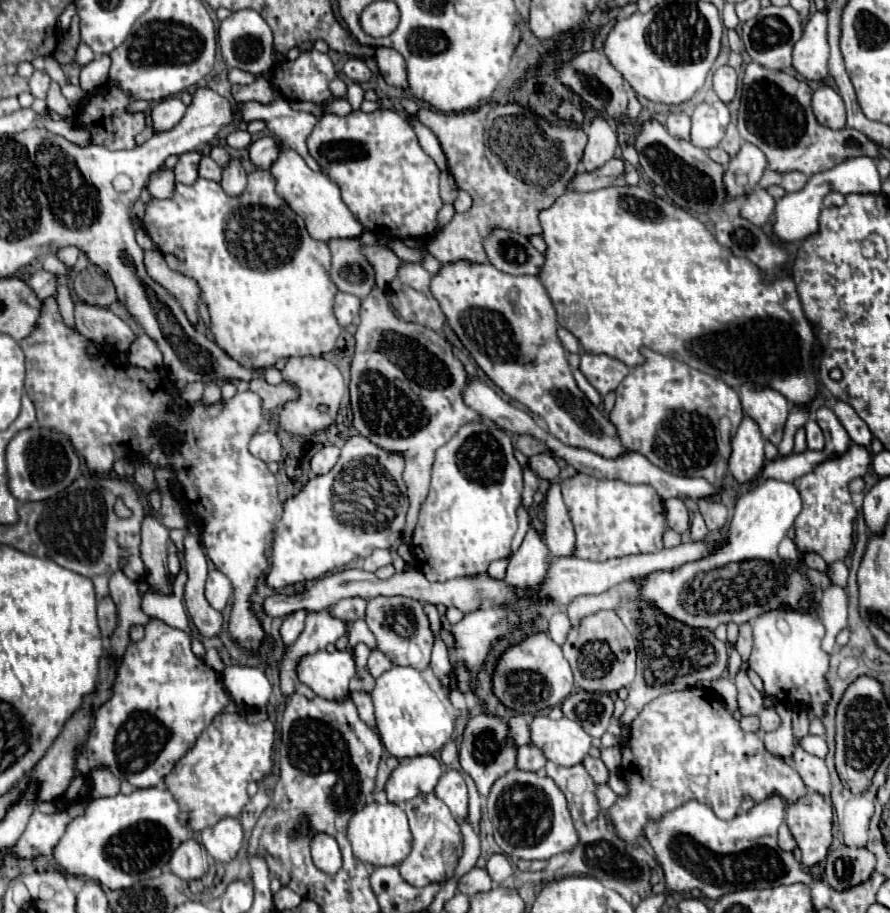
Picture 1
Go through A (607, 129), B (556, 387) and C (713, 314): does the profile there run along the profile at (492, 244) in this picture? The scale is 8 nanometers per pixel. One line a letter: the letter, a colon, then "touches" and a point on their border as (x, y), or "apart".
A: apart
B: touches (509, 273)
C: touches (542, 263)

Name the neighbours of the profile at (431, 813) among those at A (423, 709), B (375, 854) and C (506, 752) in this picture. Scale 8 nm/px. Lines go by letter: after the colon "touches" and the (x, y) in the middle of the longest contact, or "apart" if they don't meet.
A: apart
B: touches (411, 838)
C: apart

